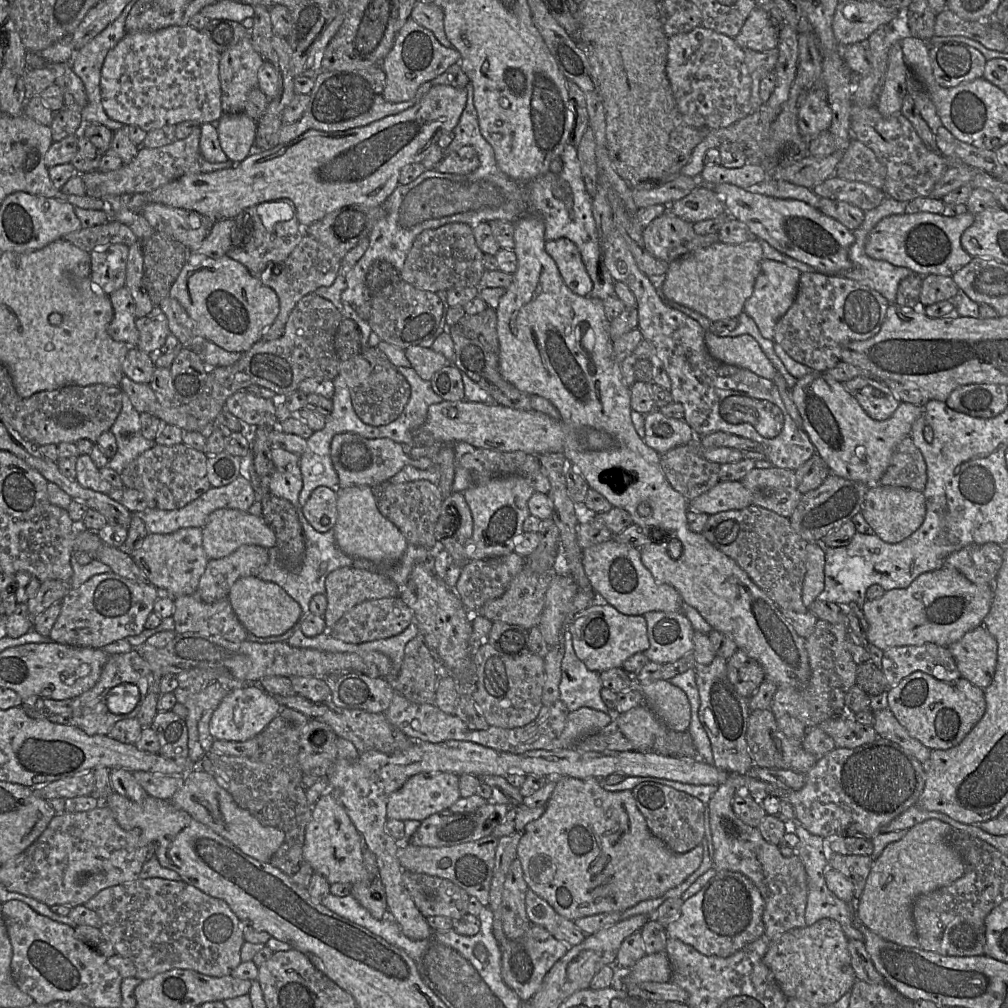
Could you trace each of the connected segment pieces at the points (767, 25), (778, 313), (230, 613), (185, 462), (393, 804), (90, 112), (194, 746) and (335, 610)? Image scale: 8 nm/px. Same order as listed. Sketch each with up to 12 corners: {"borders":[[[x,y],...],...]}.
{"borders":[[[756,7],[734,41],[741,49],[775,50],[777,28]],[[762,260],[743,311],[764,338],[796,298],[799,270]],[[176,597],[176,633],[200,632],[247,640],[227,597],[203,602]],[[155,445],[120,474],[148,508],[176,510],[212,486],[208,456]],[[411,776],[387,802],[387,818],[423,821],[460,798],[459,776]],[[134,1],[84,47],[70,64],[88,97],[84,124],[112,131],[101,102],[101,69],[108,52],[127,34],[125,21]],[[225,668],[177,674],[173,694],[188,710],[188,760],[210,752],[213,712],[249,683]],[[353,566],[329,573],[323,618],[332,629],[365,600],[399,596],[386,575]]]}

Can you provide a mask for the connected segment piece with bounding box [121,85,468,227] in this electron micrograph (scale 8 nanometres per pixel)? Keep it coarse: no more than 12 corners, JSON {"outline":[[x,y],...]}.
{"outline":[[434,85],[366,126],[308,130],[235,167],[121,195],[234,218],[289,202],[308,227],[383,205],[453,132],[468,92]]}

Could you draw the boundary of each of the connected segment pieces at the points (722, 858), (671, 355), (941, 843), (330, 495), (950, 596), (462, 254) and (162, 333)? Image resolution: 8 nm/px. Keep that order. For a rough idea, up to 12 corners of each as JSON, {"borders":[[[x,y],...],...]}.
{"borders":[[[707,804],[713,868],[741,873],[764,901],[771,942],[806,927],[807,874],[732,808]],[[616,228],[600,241],[696,436],[750,439],[774,467],[816,454],[773,380],[714,359]],[[930,819],[873,861],[856,918],[881,938],[920,948],[919,895],[965,873]],[[312,491],[301,510],[315,530],[336,524],[337,492]],[[919,575],[860,609],[882,651],[948,647],[982,626],[992,586]],[[449,223],[415,239],[401,279],[433,293],[479,287],[473,229]],[[161,309],[136,319],[137,348],[155,355],[170,335]]]}

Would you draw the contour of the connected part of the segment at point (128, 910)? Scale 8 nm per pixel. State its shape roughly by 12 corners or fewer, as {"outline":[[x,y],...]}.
{"outline":[[137,879],[84,906],[136,978],[231,975],[239,918],[182,880]]}

